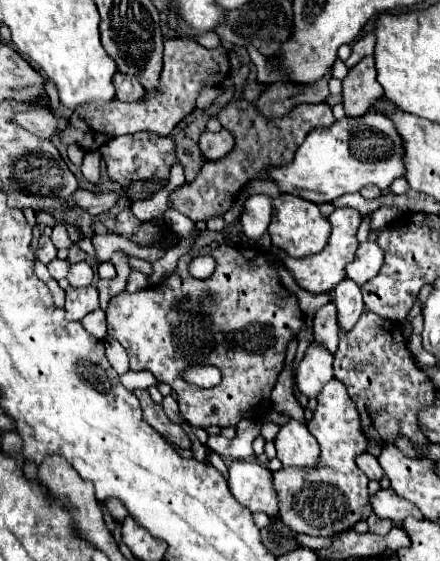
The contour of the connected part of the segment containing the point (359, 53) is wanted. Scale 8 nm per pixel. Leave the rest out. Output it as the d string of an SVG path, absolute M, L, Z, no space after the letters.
M369 32L369 34L365 34L361 40L357 40L355 44L353 44L353 52L351 52L351 56L347 58L347 68L353 68L361 58L365 58L365 56L371 56L373 54L373 50L375 50L375 32Z

